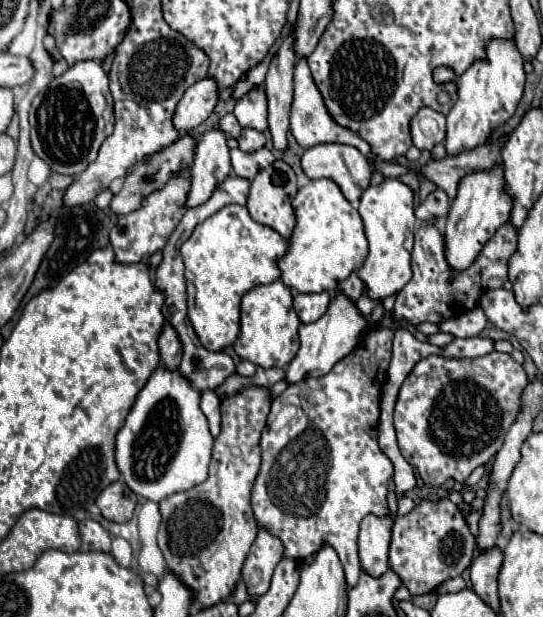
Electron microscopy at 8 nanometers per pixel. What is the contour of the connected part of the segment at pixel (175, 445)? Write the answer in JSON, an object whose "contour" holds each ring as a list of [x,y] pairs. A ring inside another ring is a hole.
{"contour":[[[157,366],[139,392],[123,428],[117,434],[115,458],[123,482],[135,494],[161,502],[163,498],[189,490],[207,480],[213,436],[199,408],[201,392],[191,386],[179,370]]]}

